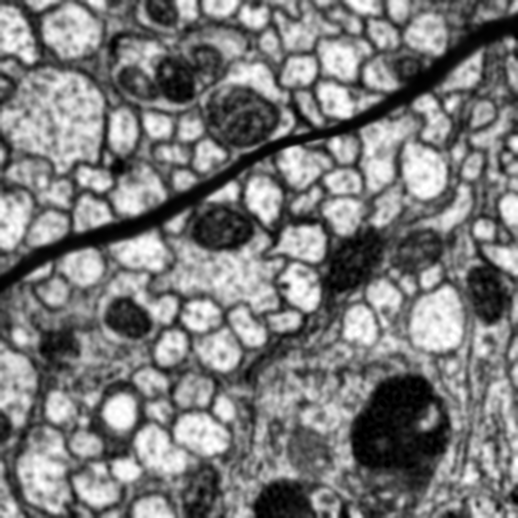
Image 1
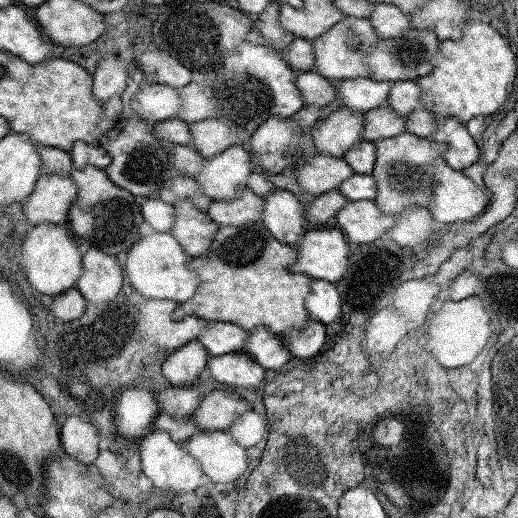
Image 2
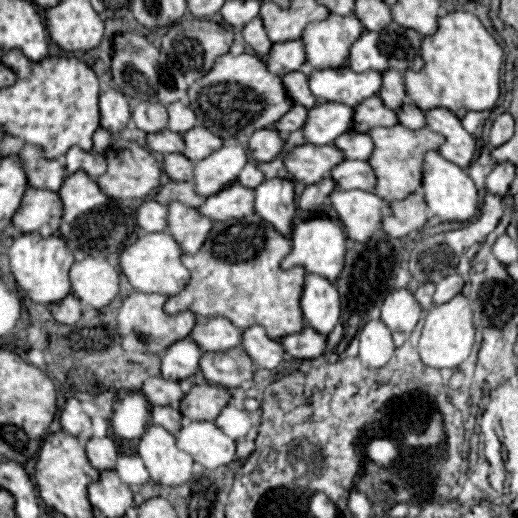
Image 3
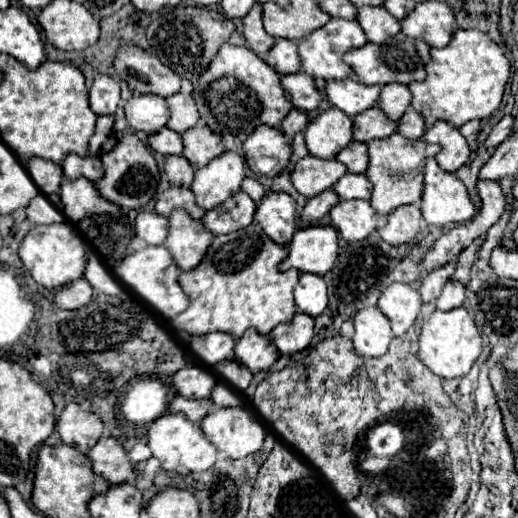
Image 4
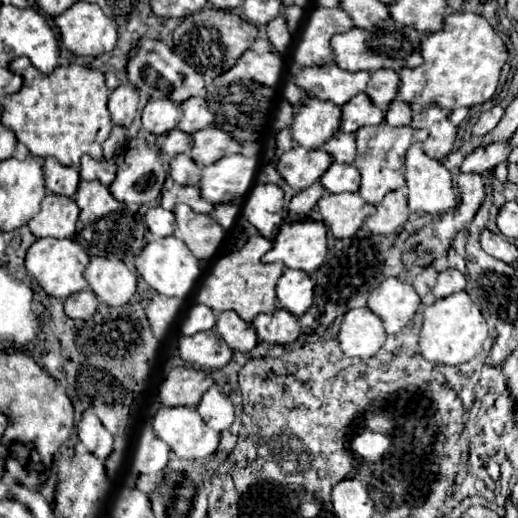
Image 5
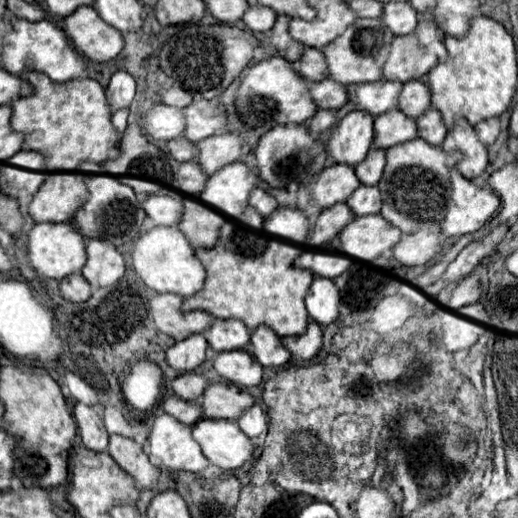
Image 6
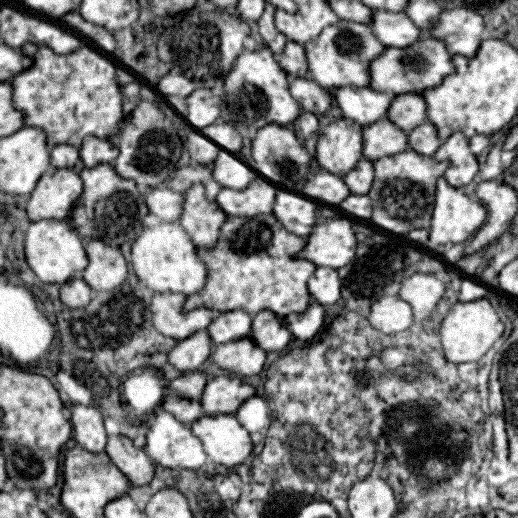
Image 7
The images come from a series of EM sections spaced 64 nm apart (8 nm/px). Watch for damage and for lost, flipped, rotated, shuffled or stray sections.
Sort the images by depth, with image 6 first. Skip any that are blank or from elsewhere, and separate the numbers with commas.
6, 7, 2, 4, 5, 3, 1

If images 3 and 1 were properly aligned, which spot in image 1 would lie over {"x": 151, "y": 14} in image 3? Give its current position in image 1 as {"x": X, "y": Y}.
{"x": 162, "y": 17}

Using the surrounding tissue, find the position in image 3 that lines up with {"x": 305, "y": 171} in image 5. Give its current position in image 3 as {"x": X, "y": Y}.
{"x": 319, "y": 166}

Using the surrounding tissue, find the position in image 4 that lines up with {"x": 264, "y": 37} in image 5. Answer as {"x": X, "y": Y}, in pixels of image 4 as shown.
{"x": 237, "y": 32}

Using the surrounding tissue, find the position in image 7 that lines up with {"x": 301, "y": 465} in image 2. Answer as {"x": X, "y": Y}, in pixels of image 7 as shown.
{"x": 306, "y": 456}

